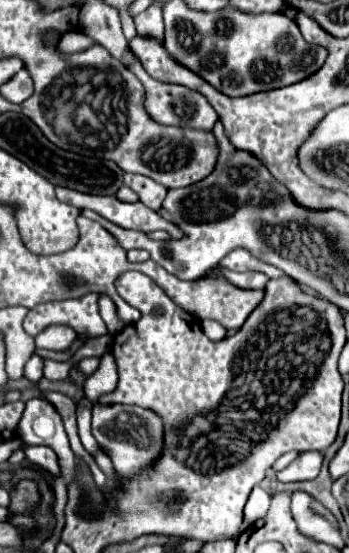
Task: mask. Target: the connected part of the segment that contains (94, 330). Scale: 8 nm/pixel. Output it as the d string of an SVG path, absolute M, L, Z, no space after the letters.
M86 294L78 300L48 302L32 308L24 318L24 330L36 338L44 326L66 324L76 330L76 334L86 334L88 338L100 338L108 334L106 324L98 312L100 294Z

